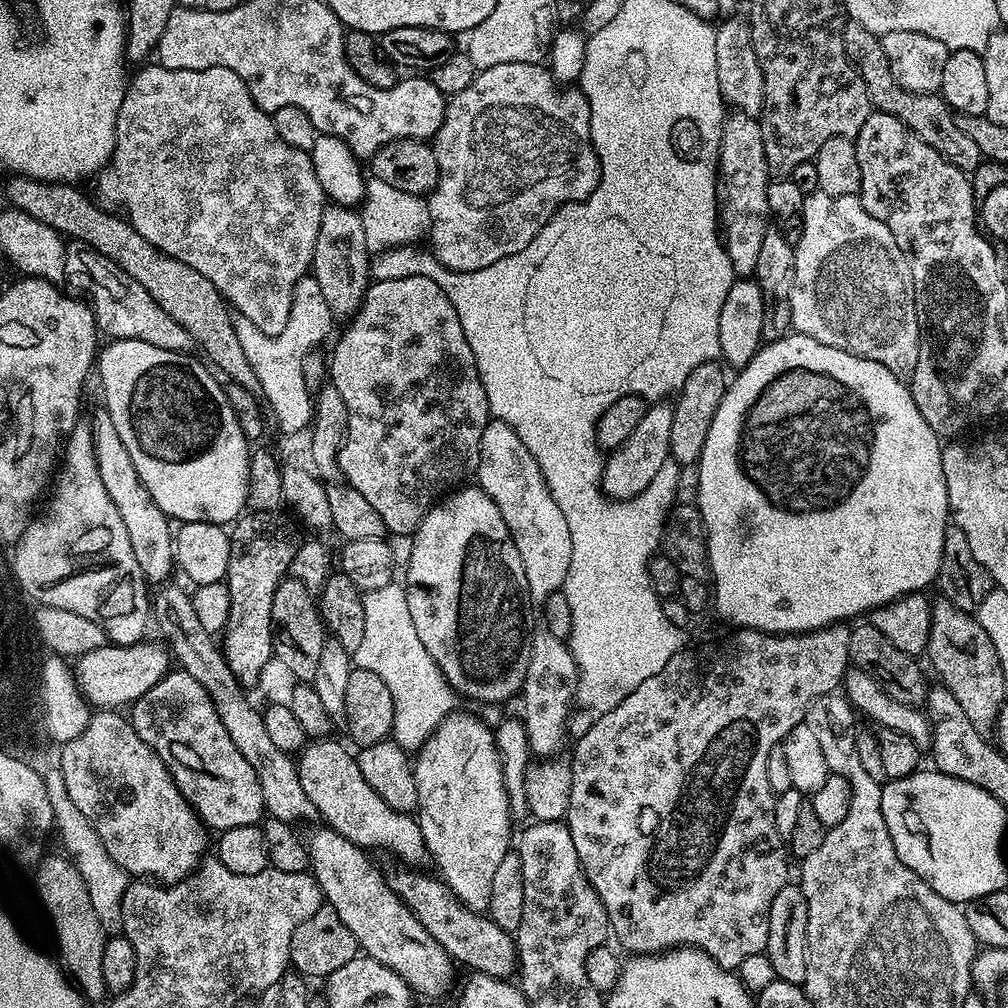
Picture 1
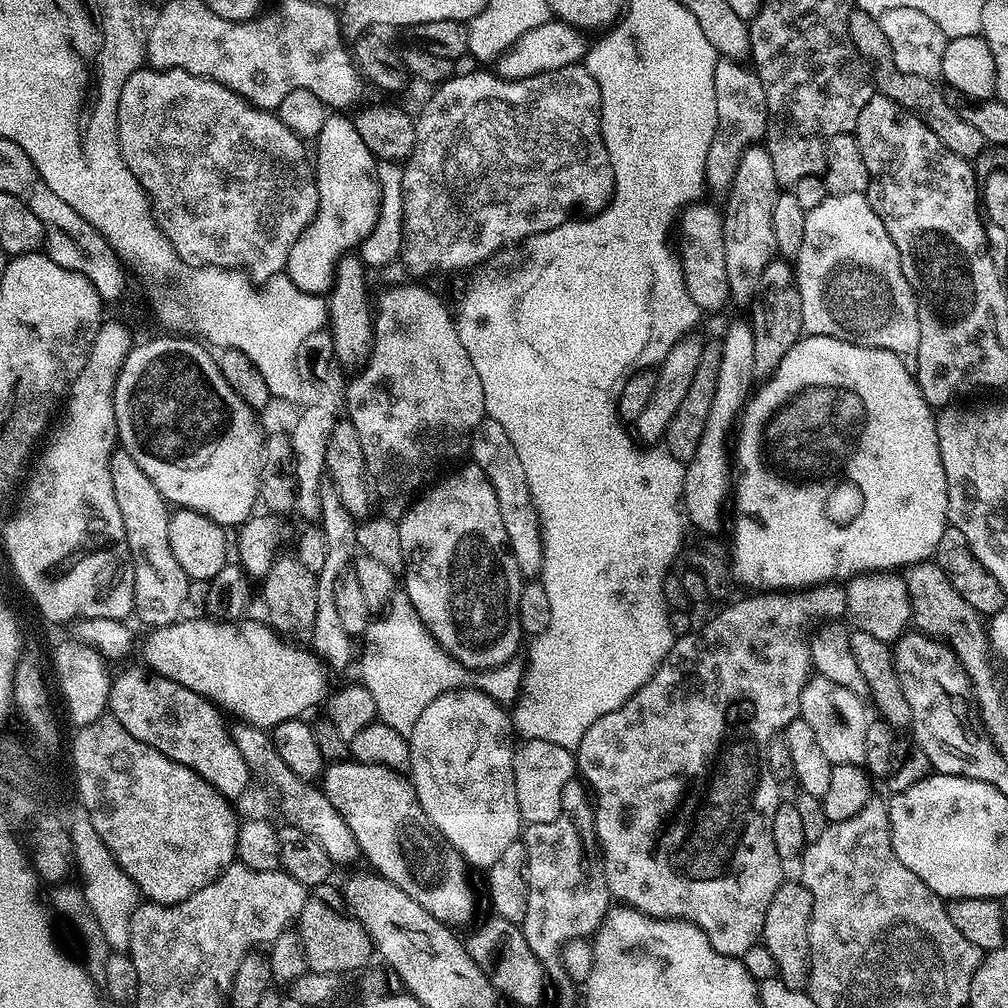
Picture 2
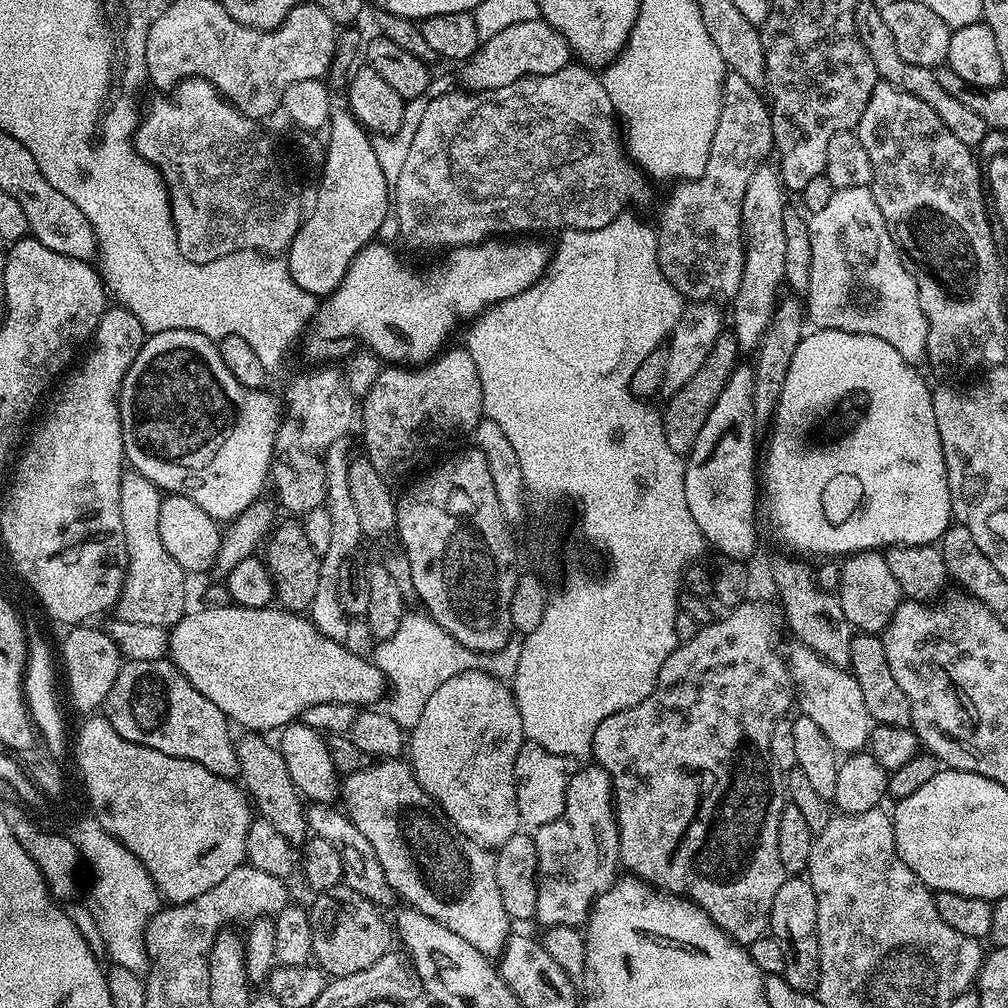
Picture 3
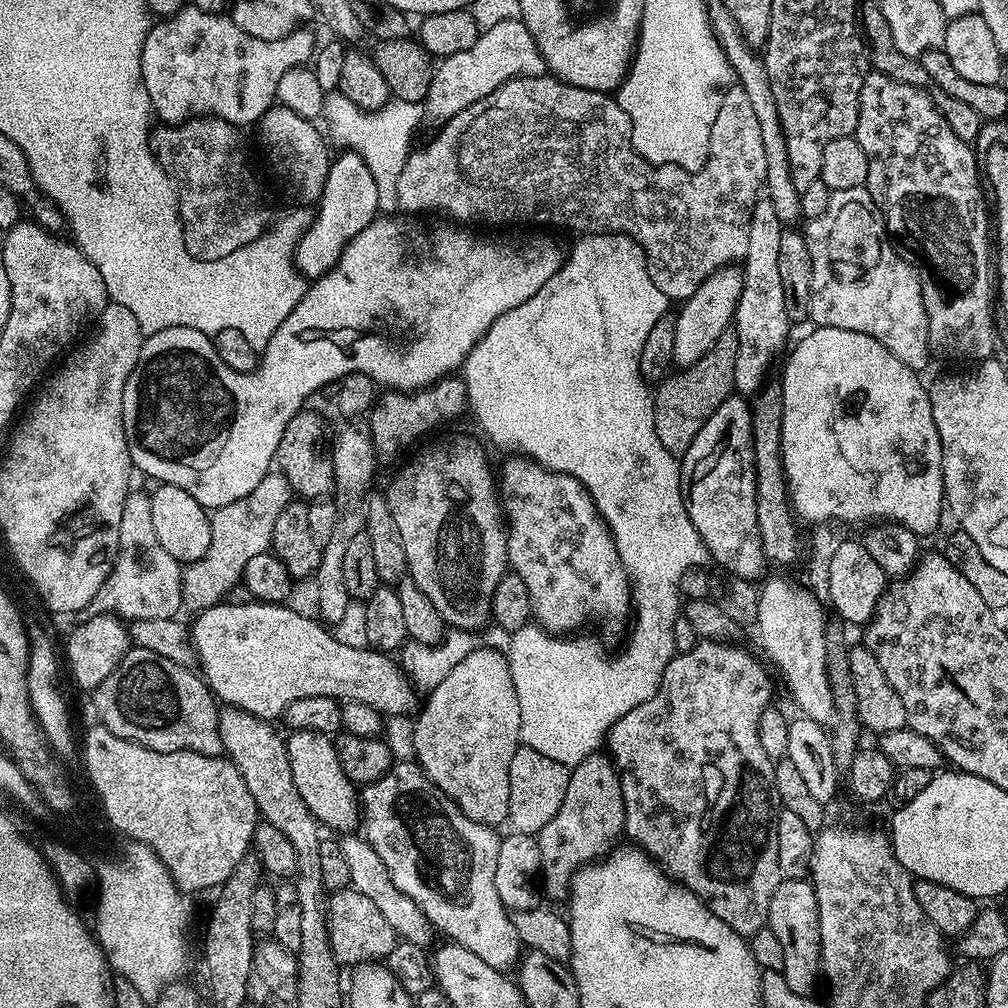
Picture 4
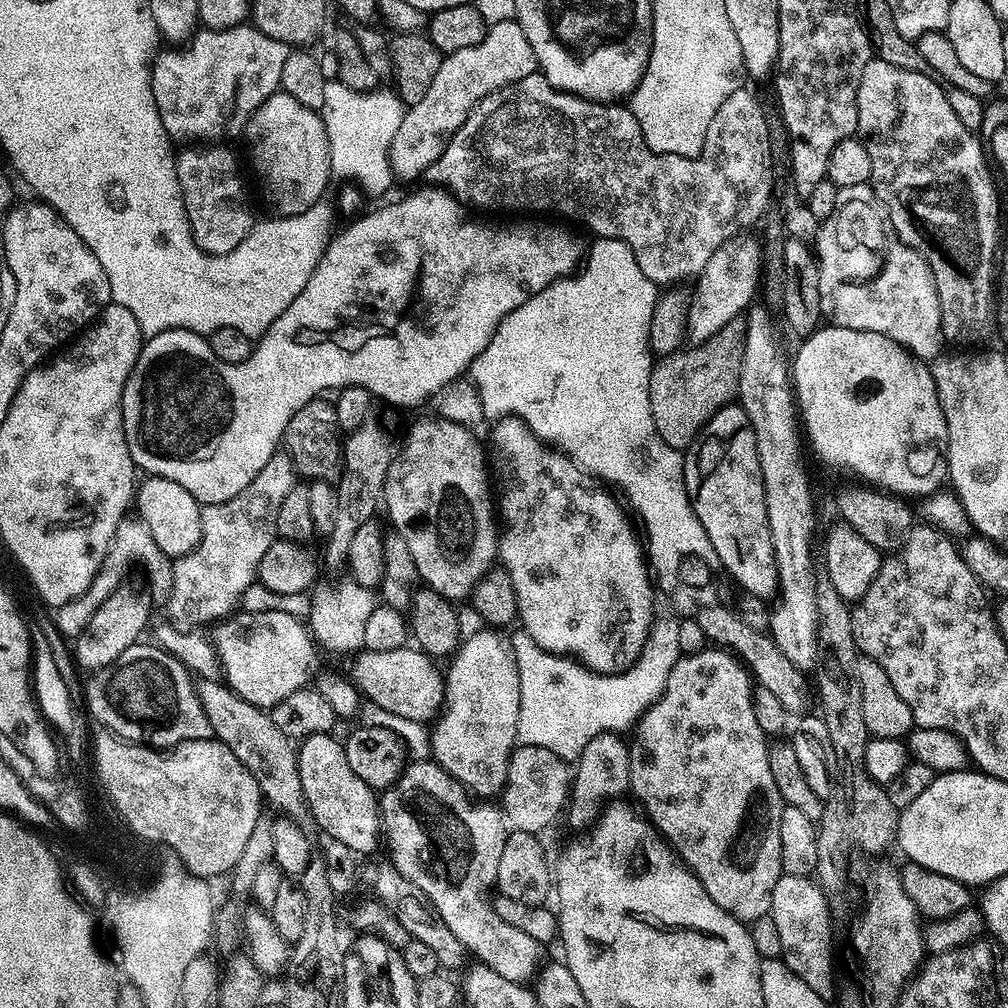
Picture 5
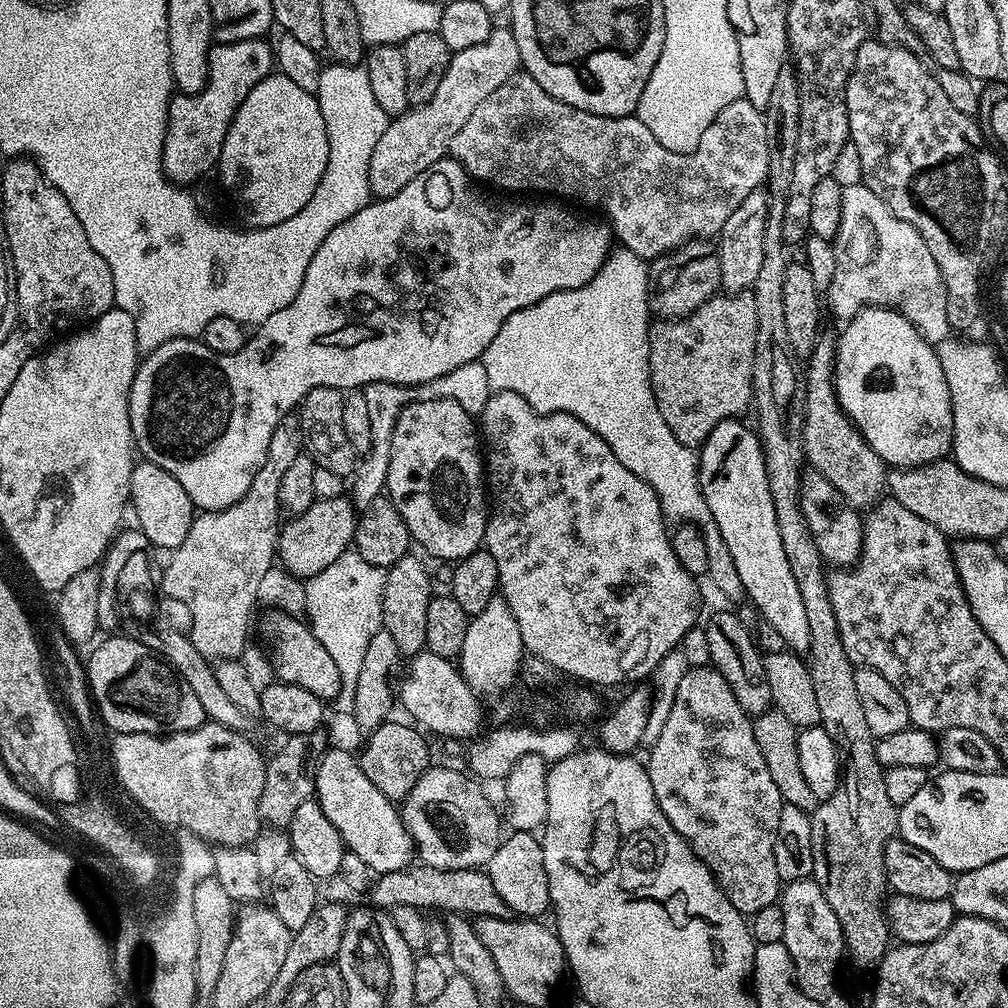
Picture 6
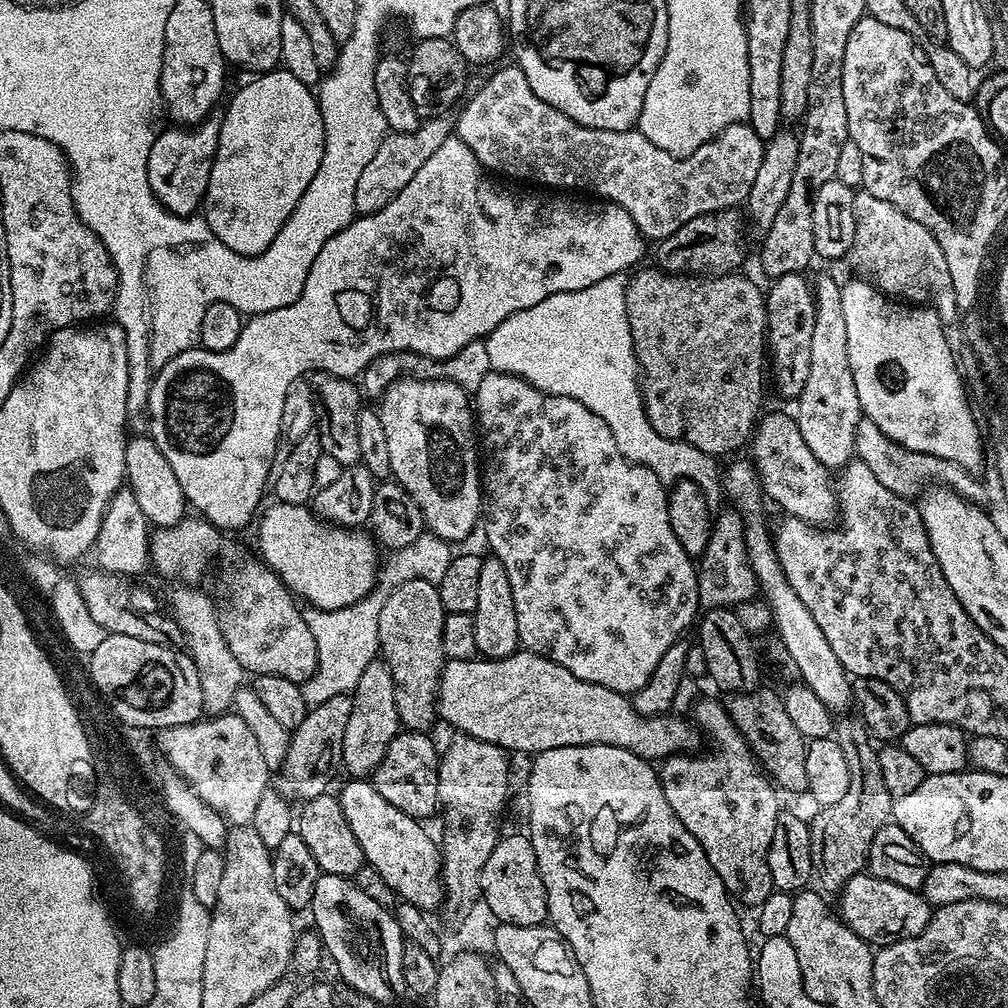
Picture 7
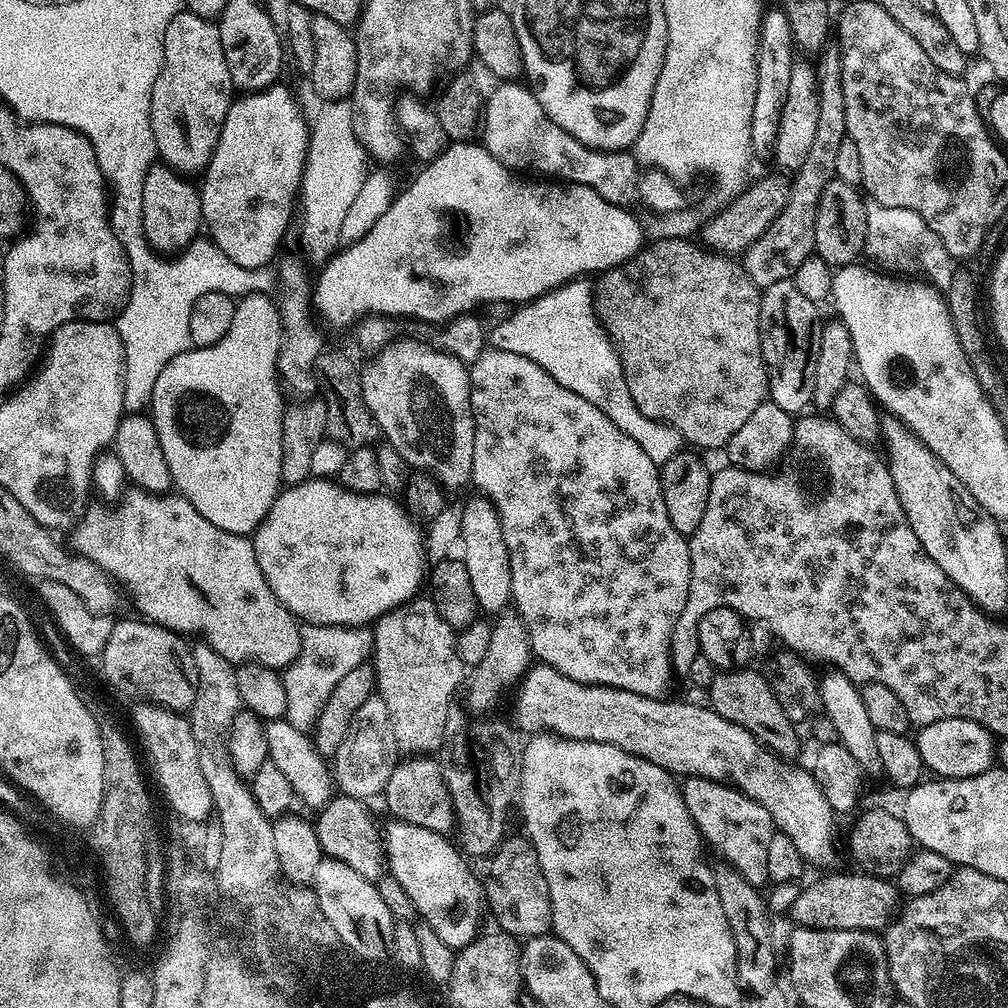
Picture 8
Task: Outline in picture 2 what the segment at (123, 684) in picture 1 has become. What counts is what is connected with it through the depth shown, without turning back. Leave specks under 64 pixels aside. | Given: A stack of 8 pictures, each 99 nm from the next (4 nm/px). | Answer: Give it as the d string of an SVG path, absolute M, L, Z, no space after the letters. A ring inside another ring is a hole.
M181 618L175 624L163 624L160 628L152 628L149 631L149 636L144 640L144 660L149 664L151 671L157 676L162 676L166 680L173 680L175 684L186 686L190 690L194 690L199 696L204 697L205 700L210 700L223 704L224 702L230 709L236 710L243 721L250 724L257 724L259 728L271 730L276 725L286 722L287 720L299 720L308 712L316 703L325 699L326 693L329 691L326 669L321 664L318 657L307 649L300 650L298 646L293 643L286 642L285 637L281 636L279 632L273 630L267 623L261 622L259 624L256 620L248 620L249 618L241 619L239 622L221 622L215 618L203 618L204 620L187 620Z

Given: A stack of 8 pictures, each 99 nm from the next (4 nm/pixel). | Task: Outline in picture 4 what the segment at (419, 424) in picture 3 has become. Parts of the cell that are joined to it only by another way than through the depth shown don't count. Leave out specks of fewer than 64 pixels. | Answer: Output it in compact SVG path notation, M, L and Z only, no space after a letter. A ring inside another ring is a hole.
M445 378L437 380L434 386L414 392L385 391L377 395L372 411L367 417L368 432L376 447L377 457L392 456L403 450L407 444L420 440L431 428L439 426L443 420L452 420L464 410L468 402L468 390L463 379Z

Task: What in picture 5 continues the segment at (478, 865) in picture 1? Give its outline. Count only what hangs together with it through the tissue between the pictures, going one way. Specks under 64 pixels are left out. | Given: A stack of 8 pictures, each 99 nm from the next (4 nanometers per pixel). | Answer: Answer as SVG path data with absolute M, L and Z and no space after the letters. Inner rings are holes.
M483 630L463 638L451 657L444 681L444 706L435 721L431 759L442 765L469 793L492 798L504 790L507 766L518 741L520 687L512 641L500 630Z

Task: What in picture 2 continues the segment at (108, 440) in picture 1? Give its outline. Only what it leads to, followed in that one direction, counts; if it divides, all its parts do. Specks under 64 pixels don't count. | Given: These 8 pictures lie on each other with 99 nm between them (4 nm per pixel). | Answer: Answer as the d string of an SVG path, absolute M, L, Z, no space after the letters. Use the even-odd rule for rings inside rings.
M122 447L112 449L110 458L110 482L114 486L114 498L118 502L118 514L122 514L122 526L126 530L126 542L134 562L135 615L152 628L163 624L175 624L181 619L183 608L188 604L186 570L178 566L174 550L170 550L170 505L158 494L158 486L142 474L138 462Z

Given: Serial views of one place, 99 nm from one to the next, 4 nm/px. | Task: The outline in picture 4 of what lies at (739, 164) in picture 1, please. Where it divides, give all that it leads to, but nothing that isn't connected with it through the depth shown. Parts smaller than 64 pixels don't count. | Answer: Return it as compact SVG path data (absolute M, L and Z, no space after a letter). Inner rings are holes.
M766 198L757 200L750 218L750 246L742 261L744 285L734 317L738 338L738 358L734 361L735 391L745 398L755 397L764 388L772 363L784 347L789 347L790 317L786 310L786 290L782 290L782 270L778 270L778 250L782 247L785 230L770 201Z

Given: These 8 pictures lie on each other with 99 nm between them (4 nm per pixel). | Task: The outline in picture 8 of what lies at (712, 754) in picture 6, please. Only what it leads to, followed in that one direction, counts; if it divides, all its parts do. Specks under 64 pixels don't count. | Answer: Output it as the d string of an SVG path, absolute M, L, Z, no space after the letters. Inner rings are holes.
M689 776L683 781L682 791L686 810L690 810L690 818L694 818L705 845L711 851L713 848L724 859L721 861L748 884L763 889L769 883L766 853L774 831L768 811L757 800L728 782Z

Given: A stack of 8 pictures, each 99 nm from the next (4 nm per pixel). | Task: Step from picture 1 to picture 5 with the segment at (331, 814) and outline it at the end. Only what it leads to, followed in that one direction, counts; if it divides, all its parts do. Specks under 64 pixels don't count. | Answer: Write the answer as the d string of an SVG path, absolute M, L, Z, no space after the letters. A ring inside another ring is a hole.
M431 758L409 763L404 772L388 788L383 789L378 800L382 834L386 839L386 848L392 855L391 867L401 872L438 910L442 922L450 926L454 938L462 942L462 946L479 963L484 964L494 974L502 974L502 978L510 978L510 982L527 985L539 973L542 967L540 952L542 946L530 934L522 934L522 930L514 930L514 926L502 922L493 910L491 903L480 893L480 875L483 872L495 874L498 870L498 858L502 858L502 846L506 846L506 838L510 831L504 819L504 813L492 802L473 798L468 789L455 780L448 771Z

